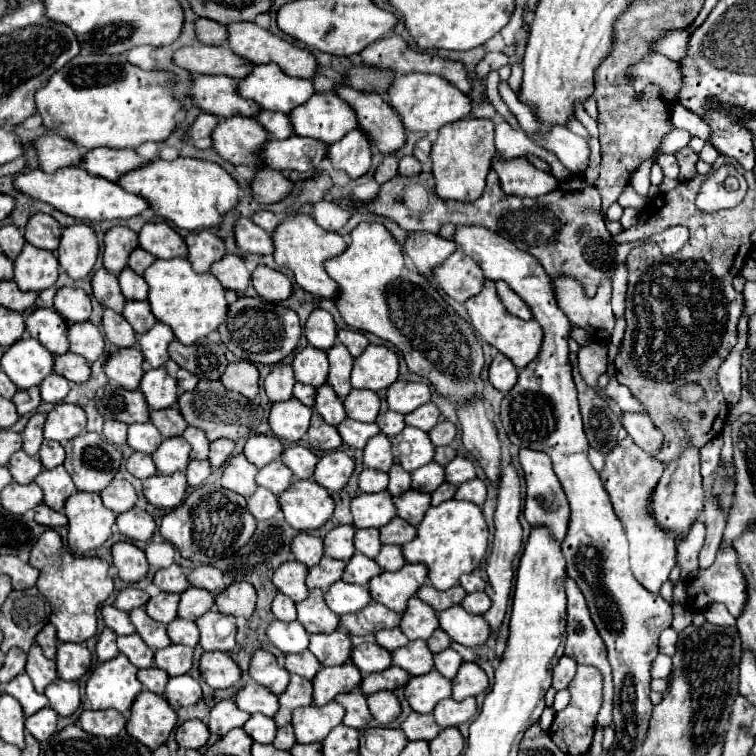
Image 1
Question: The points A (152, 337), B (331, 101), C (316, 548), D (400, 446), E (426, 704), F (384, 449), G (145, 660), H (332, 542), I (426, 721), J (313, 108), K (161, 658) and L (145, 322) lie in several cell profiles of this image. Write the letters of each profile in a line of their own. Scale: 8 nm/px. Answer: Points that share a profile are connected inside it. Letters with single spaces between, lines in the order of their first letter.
A
B J
C
D
E
F
G
H
I
K
L

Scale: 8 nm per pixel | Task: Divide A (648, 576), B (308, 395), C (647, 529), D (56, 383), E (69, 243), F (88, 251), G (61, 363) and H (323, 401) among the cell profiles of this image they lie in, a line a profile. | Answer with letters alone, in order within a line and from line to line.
A C
B
D
E F
G
H

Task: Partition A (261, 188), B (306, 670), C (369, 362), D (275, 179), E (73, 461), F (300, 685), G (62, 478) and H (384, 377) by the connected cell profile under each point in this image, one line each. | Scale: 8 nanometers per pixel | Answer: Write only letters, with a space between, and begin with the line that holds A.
A D
B
C H
E
F
G

